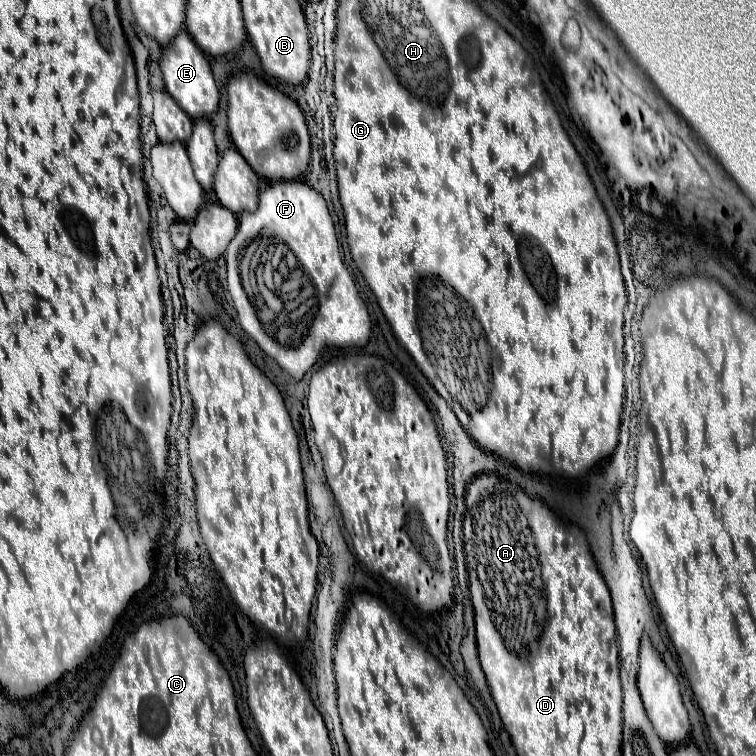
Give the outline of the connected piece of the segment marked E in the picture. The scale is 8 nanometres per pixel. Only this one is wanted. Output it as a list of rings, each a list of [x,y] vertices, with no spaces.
[[[181,31],[171,47],[163,49],[161,55],[161,73],[165,79],[165,91],[177,101],[177,105],[191,117],[191,119],[211,119],[211,115],[219,109],[219,89],[215,85],[209,61],[199,47],[195,47],[195,41],[187,31]]]

